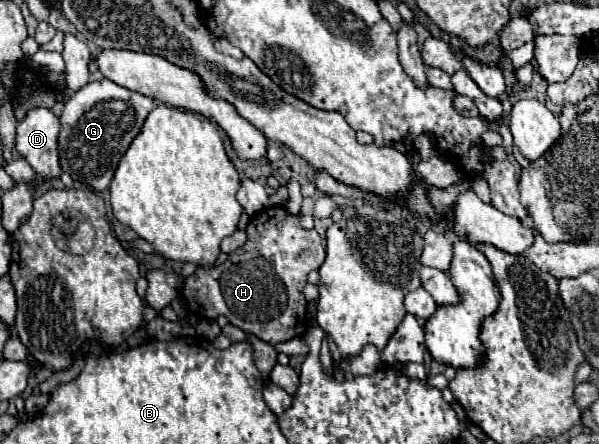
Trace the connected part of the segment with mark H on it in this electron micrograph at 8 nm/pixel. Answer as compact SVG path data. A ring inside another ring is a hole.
M280 206L268 208L260 212L258 216L254 216L250 224L246 226L246 234L248 234L248 242L242 248L238 248L234 254L230 254L224 264L210 266L210 268L198 266L196 272L186 278L184 288L182 288L182 296L186 304L190 306L190 310L210 320L222 314L228 318L232 326L238 326L244 332L250 332L268 344L286 342L304 334L306 332L306 322L304 322L306 298L302 290L306 286L306 276L312 270L318 270L326 258L322 238L318 236L316 230L302 228L298 214L290 214L288 210Z

